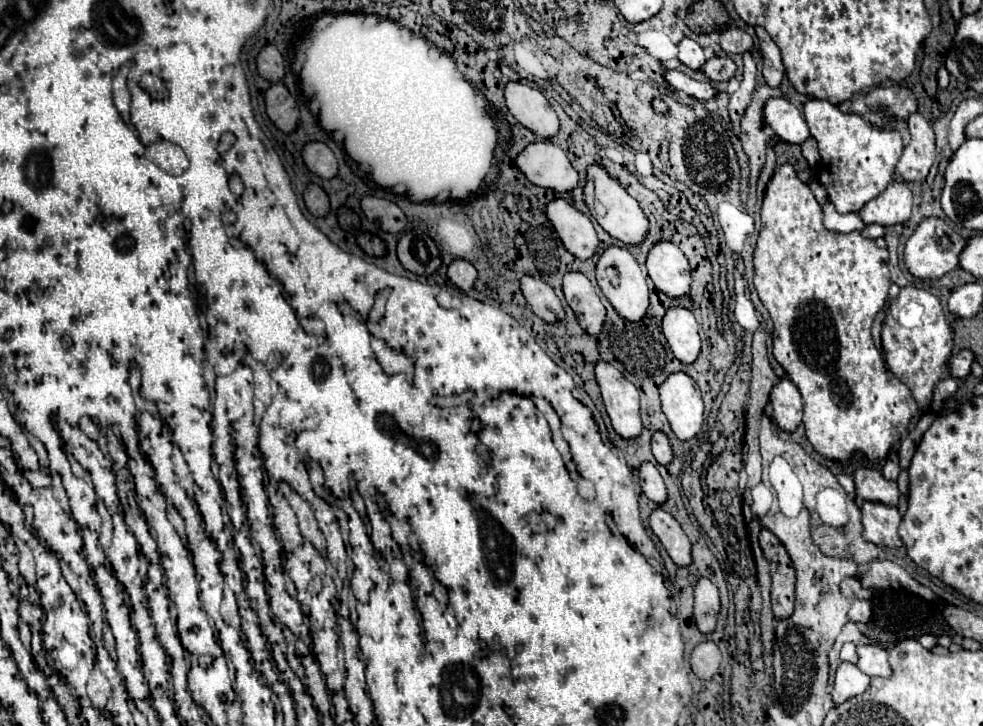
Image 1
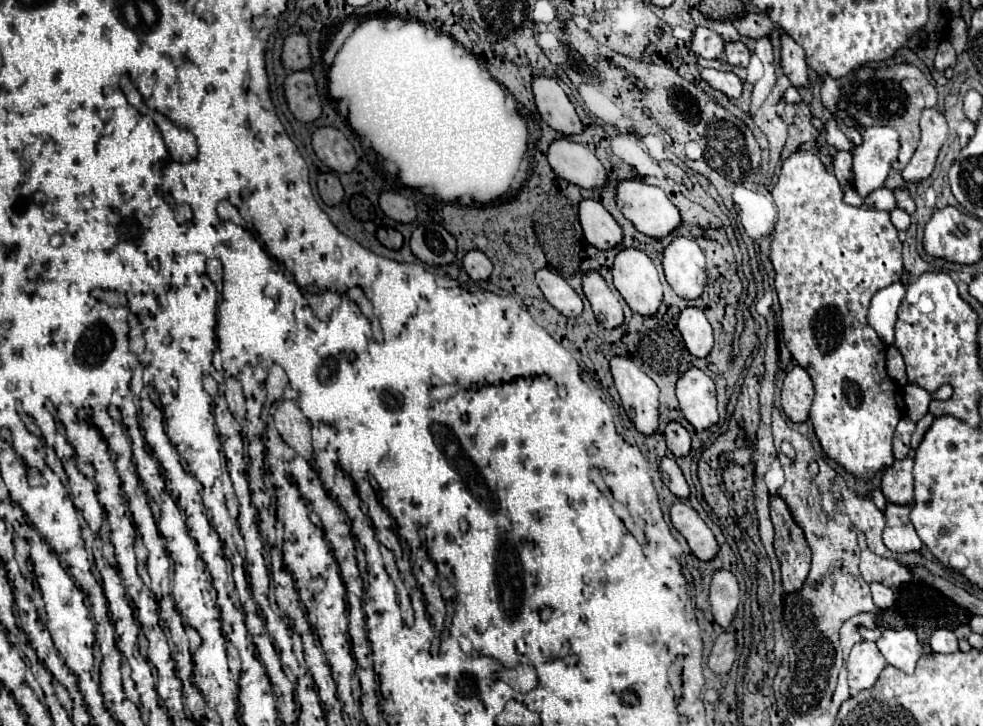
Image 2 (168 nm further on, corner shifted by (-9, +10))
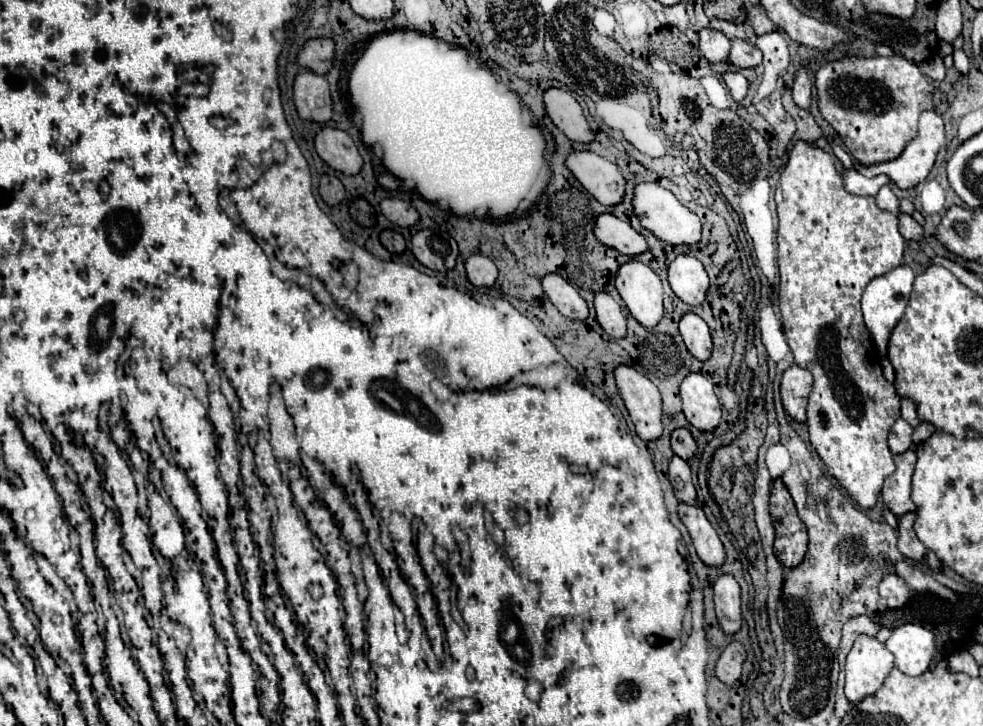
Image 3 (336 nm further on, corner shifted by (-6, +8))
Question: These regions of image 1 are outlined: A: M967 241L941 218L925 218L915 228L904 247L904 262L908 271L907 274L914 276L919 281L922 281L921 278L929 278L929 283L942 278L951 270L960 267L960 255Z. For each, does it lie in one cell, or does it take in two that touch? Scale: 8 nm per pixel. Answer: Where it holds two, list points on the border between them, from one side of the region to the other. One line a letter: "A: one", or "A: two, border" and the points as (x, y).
A: one

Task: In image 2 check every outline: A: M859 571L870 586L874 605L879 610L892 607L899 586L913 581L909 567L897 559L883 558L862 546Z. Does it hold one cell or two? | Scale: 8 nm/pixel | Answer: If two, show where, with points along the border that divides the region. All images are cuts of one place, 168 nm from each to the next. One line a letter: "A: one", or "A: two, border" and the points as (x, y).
A: two, border (869, 585), (872, 582), (878, 581), (895, 590)

